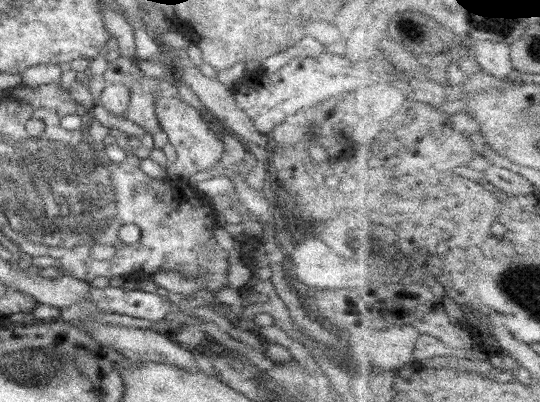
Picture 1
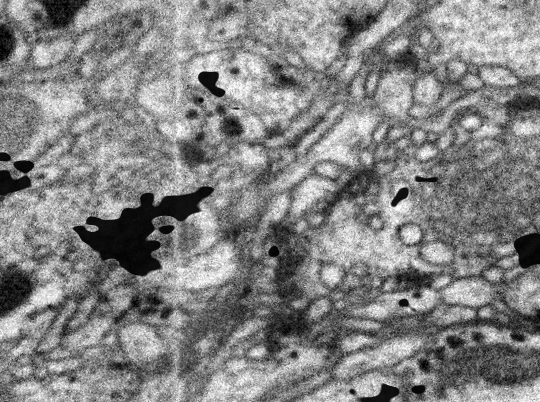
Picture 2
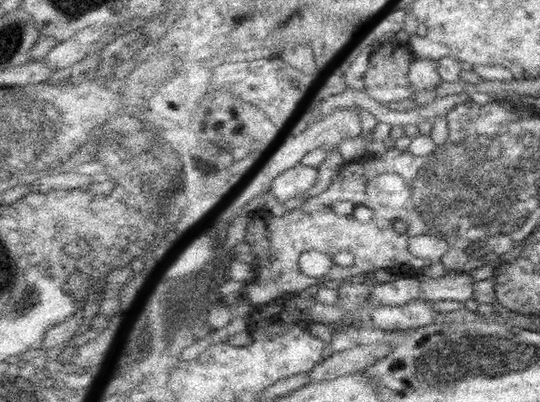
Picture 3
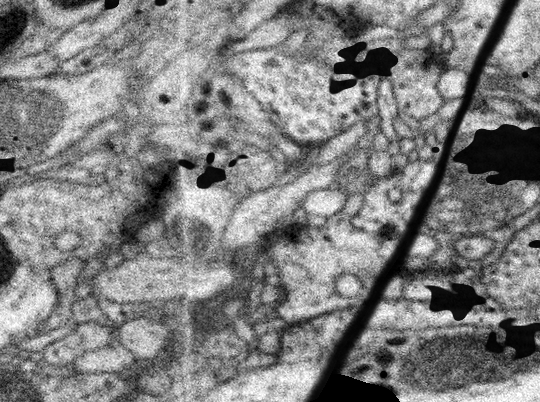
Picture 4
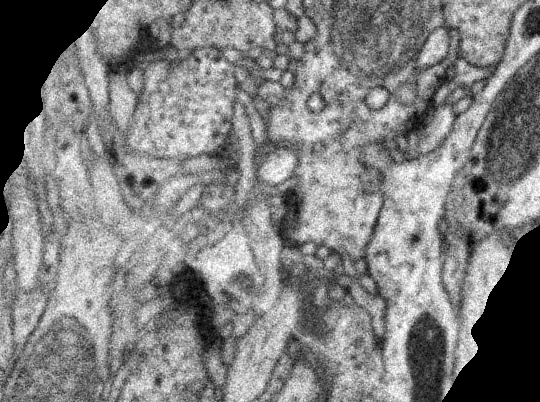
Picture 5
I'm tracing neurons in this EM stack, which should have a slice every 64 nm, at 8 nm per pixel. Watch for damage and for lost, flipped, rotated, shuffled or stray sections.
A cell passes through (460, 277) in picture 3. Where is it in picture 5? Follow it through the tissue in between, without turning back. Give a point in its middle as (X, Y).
(436, 133)

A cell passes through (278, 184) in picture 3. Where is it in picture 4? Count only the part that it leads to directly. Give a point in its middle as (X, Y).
(329, 203)

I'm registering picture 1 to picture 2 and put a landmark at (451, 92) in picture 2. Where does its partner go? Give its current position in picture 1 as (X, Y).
(88, 92)

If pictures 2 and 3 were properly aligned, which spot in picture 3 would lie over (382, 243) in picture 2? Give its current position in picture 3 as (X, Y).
(368, 233)

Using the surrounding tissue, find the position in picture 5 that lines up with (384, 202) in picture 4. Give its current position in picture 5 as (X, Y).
(315, 115)

